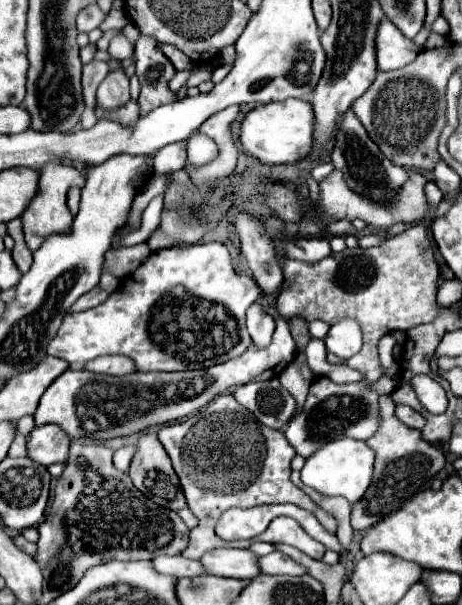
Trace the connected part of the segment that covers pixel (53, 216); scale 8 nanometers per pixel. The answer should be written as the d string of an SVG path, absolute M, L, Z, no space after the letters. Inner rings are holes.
M52 161L38 171L40 171L40 193L32 199L32 203L28 205L28 209L22 215L26 243L32 251L36 251L48 235L54 235L54 233L64 235L70 231L74 217L70 215L70 211L66 207L66 193L70 187L84 183L84 177L78 173L78 169L72 165L66 165L62 161Z

